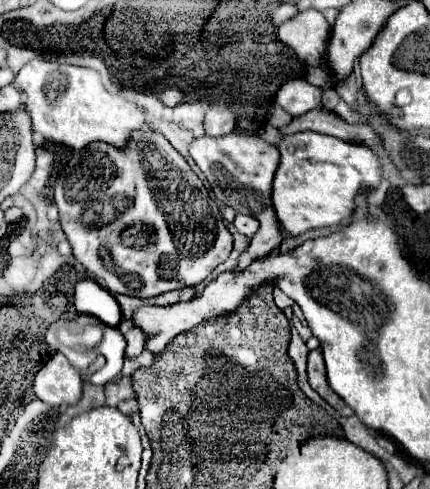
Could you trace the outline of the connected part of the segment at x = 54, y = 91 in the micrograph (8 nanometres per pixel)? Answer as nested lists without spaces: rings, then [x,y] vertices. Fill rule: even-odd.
[[[30,61],[20,69],[16,81],[26,95],[24,109],[32,119],[32,131],[74,151],[82,151],[94,141],[126,149],[132,133],[148,127],[144,111],[120,93],[108,93],[94,69]]]

